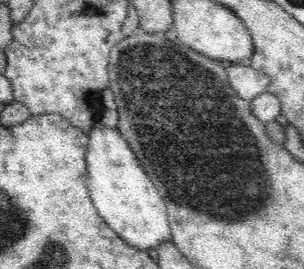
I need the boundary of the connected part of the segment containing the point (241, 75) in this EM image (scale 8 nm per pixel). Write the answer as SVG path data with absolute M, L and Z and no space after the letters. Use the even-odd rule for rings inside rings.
M233 64L226 68L226 73L232 89L247 101L252 101L256 96L266 93L271 84L268 75L251 66Z

